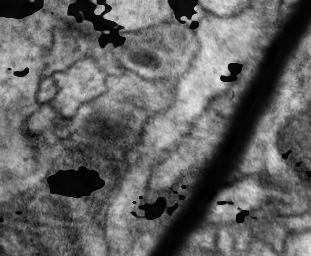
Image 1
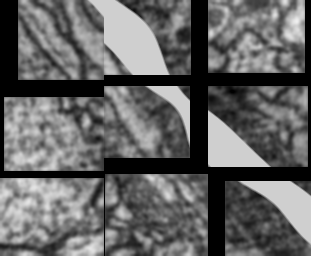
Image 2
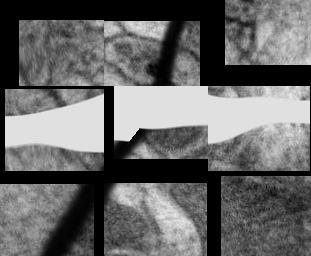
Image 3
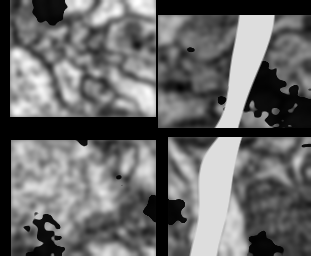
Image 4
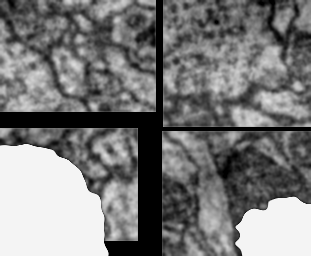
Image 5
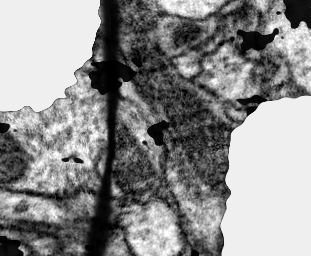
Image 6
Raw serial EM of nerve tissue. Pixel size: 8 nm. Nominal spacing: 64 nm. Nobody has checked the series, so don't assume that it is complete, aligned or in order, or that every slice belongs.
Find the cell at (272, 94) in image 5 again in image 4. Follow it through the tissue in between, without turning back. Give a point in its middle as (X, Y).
(123, 255)

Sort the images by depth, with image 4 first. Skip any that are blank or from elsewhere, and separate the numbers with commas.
4, 5, 3, 1, 2, 6

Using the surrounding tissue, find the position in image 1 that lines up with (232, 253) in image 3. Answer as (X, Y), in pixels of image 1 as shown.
(90, 255)

